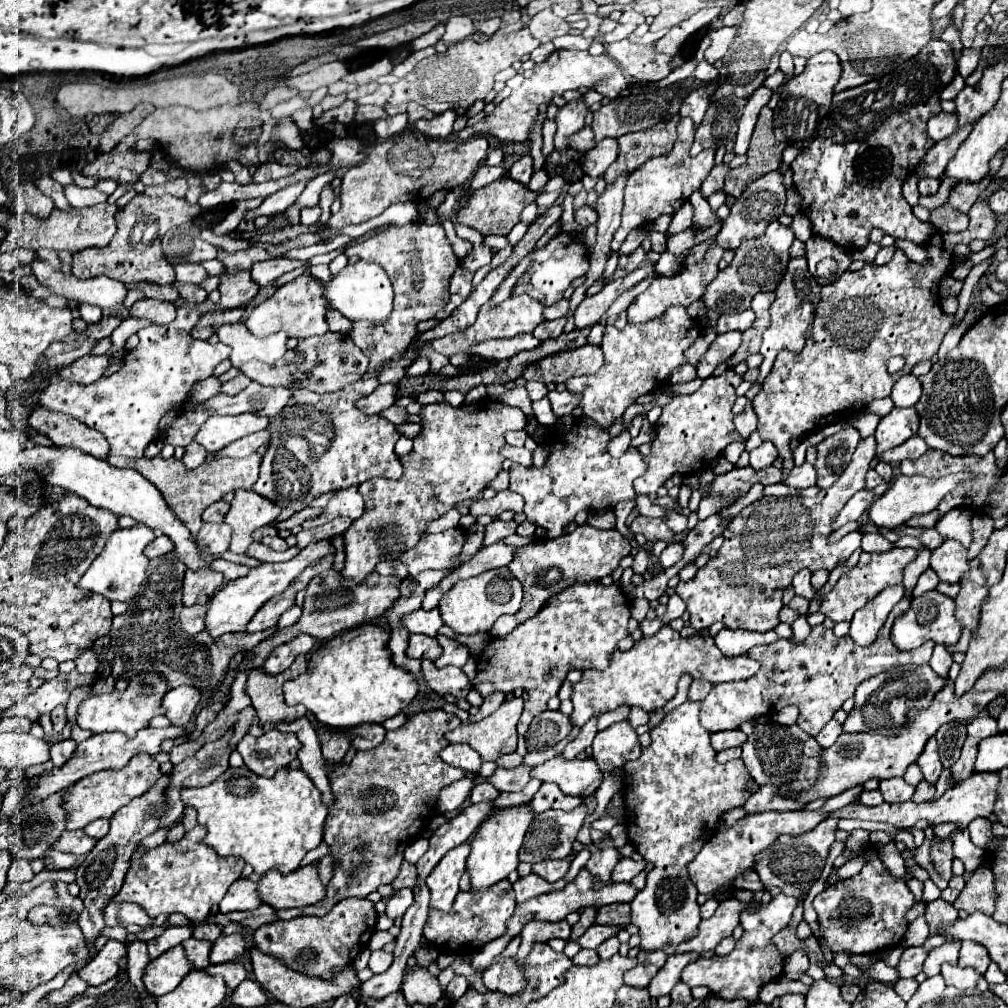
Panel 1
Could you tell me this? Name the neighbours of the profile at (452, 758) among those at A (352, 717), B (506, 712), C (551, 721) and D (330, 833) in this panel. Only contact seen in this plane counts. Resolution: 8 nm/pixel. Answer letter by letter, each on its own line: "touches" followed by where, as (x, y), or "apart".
A: apart
B: touches (470, 746)
C: apart
D: touches (448, 763)

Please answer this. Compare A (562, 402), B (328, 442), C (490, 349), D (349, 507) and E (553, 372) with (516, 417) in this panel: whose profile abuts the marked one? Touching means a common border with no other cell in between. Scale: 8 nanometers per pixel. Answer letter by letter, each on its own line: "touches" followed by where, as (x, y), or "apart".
A: apart
B: touches (385, 478)
C: apart
D: touches (364, 504)
E: apart

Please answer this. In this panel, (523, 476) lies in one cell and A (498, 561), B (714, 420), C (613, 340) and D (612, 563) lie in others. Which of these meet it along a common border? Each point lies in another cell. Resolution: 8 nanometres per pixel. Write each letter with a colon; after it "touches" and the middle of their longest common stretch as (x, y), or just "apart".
A: apart
B: touches (640, 475)
C: touches (594, 422)
D: touches (555, 537)

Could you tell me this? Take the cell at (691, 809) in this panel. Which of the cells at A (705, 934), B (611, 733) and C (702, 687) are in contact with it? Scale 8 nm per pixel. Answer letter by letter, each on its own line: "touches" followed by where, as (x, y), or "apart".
A: touches (690, 937)
B: touches (632, 759)
C: touches (693, 701)

